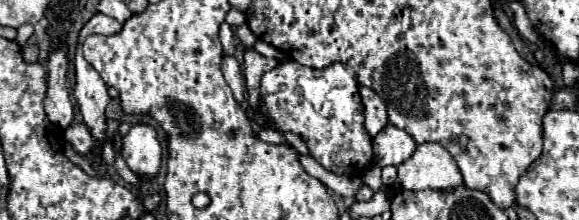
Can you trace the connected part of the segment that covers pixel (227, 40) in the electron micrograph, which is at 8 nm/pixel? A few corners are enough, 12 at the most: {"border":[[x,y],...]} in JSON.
{"border":[[222,24],[219,38],[224,54],[234,54],[232,26]]}

